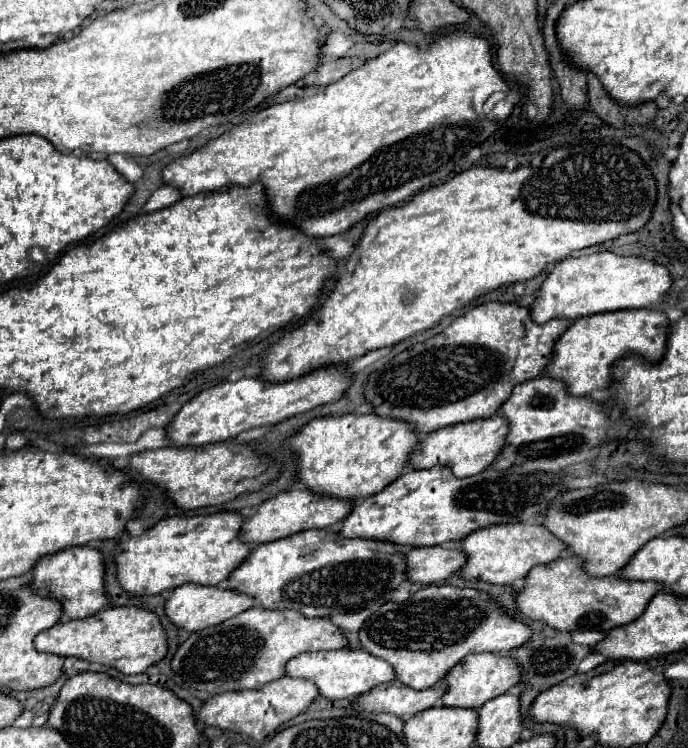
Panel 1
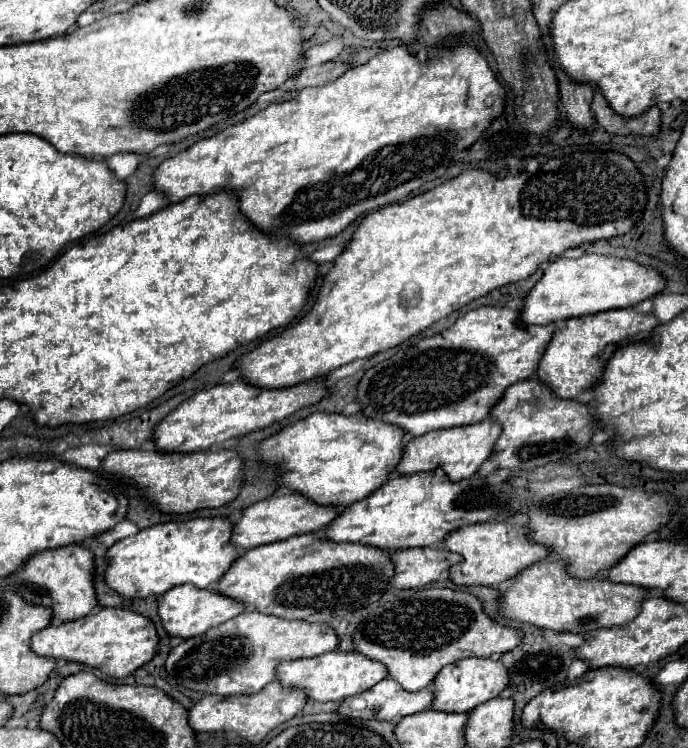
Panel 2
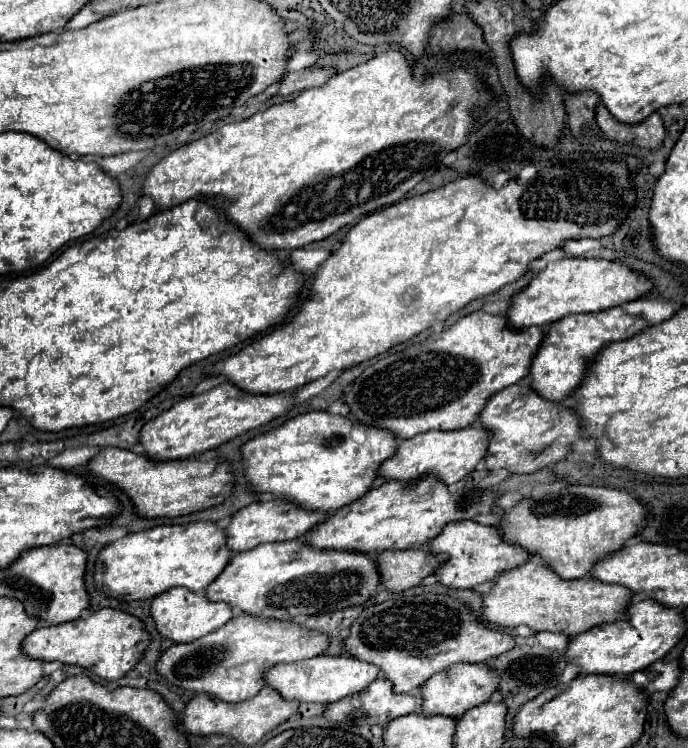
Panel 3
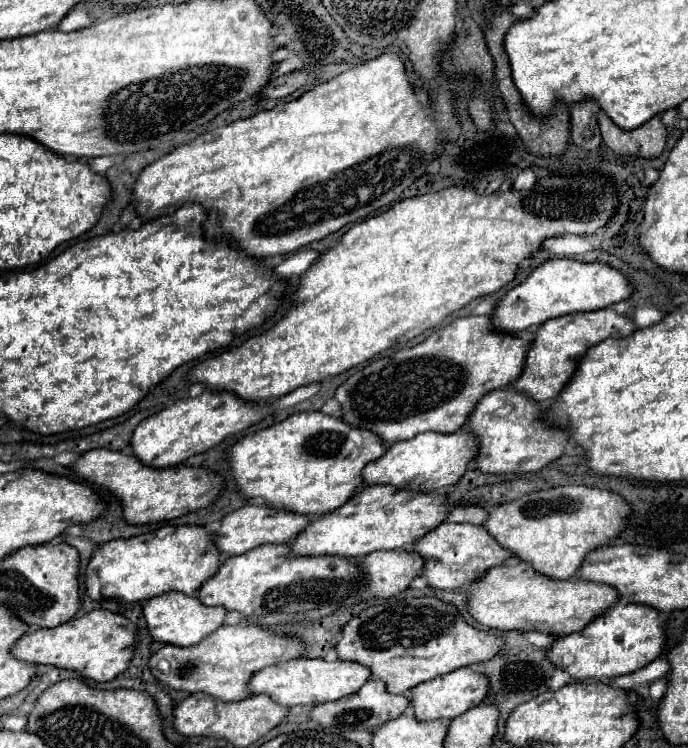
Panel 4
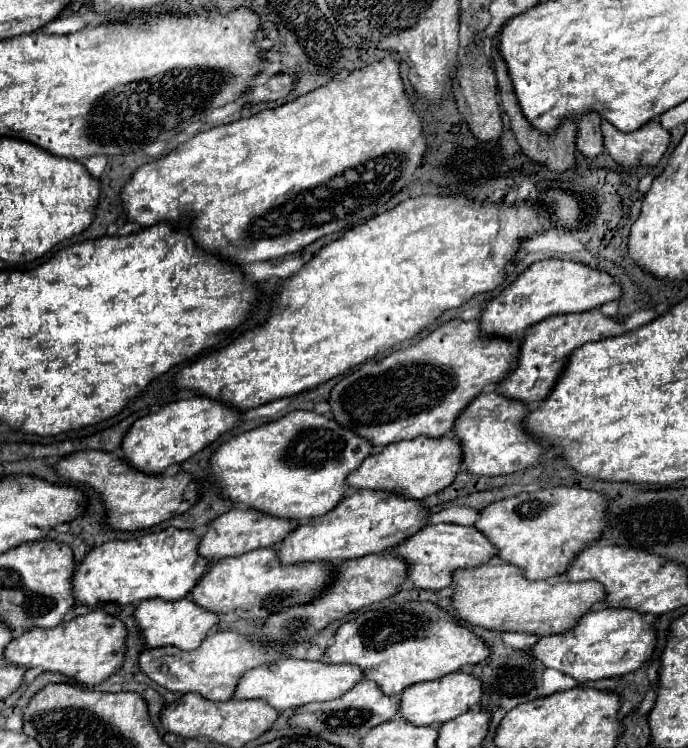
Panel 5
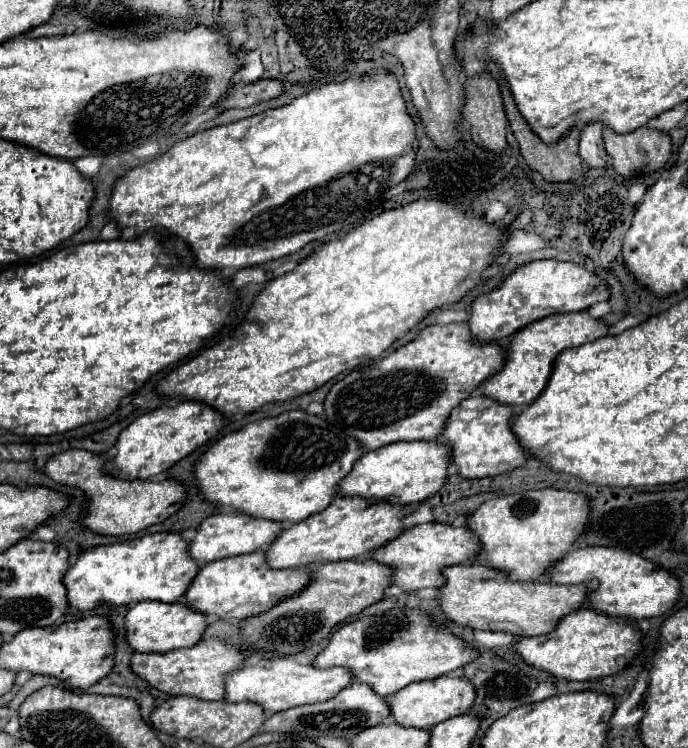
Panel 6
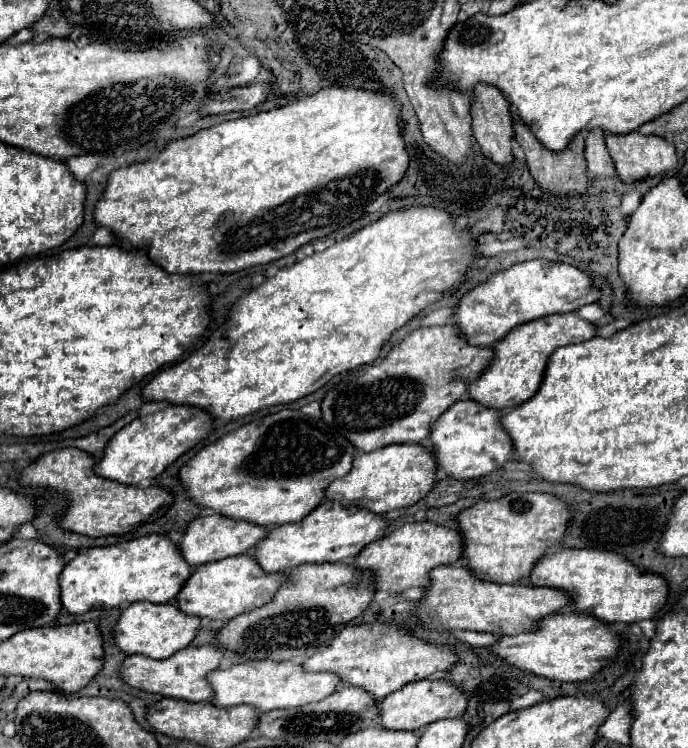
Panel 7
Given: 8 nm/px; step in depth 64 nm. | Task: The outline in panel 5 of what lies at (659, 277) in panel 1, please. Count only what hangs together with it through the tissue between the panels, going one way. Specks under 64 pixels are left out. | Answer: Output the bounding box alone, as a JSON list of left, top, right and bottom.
[480,260,620,338]

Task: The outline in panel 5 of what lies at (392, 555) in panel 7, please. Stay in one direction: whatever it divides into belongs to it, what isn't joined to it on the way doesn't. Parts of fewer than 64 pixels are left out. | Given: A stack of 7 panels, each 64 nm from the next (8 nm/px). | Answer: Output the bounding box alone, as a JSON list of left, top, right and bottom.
[392,524,496,590]

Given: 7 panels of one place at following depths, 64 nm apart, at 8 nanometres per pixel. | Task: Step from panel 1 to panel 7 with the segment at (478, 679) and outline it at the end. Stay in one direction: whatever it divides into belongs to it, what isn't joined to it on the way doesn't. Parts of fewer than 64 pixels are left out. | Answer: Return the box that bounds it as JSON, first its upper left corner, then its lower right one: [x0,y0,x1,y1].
[378,678,468,732]

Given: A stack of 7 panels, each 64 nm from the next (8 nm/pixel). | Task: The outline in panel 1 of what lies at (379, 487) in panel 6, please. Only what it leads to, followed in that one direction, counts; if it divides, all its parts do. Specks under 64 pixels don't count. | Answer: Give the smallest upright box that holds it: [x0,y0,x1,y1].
[410,416,508,478]

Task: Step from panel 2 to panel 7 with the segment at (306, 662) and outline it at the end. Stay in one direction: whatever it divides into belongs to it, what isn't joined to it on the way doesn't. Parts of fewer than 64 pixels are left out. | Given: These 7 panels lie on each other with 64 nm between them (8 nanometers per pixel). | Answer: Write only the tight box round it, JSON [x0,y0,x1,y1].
[208,660,340,712]

